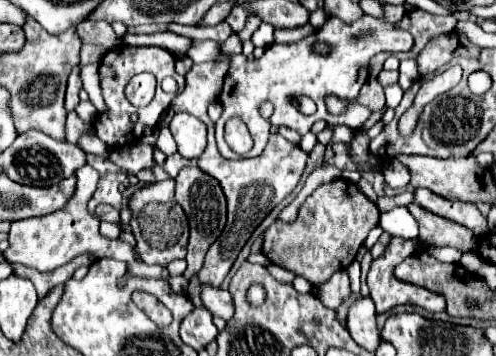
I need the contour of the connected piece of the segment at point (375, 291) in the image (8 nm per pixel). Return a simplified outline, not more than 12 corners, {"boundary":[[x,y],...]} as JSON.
{"boundary":[[391,237],[373,259],[367,285],[377,313],[403,303],[431,313],[443,297],[399,281],[393,269],[415,253],[417,241]]}

